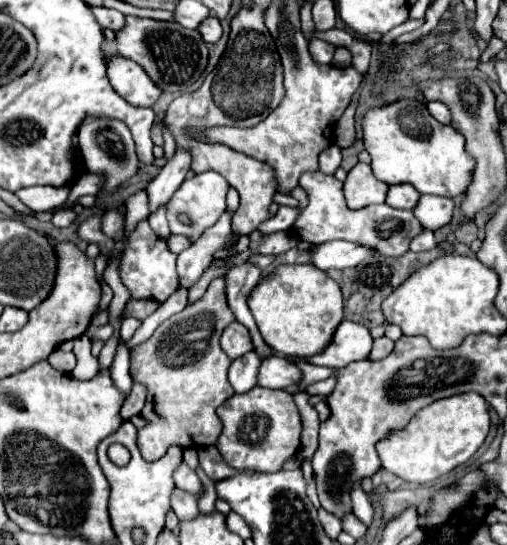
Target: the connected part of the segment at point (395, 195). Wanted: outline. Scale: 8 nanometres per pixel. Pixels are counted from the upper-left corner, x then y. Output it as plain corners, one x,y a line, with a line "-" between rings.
399,184
399,186
389,186
387,192
387,204
395,208
415,208
419,200
419,192
411,184

